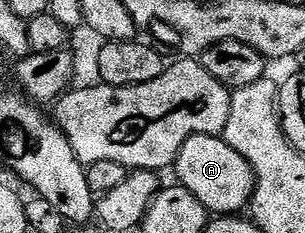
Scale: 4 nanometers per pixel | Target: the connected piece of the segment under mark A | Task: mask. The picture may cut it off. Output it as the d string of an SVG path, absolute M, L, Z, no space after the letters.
M196 135L183 141L183 149L177 154L175 172L180 186L191 193L191 197L199 197L199 201L210 213L217 217L233 217L250 206L253 201L253 190L257 182L253 176L251 165L227 145L219 135Z

